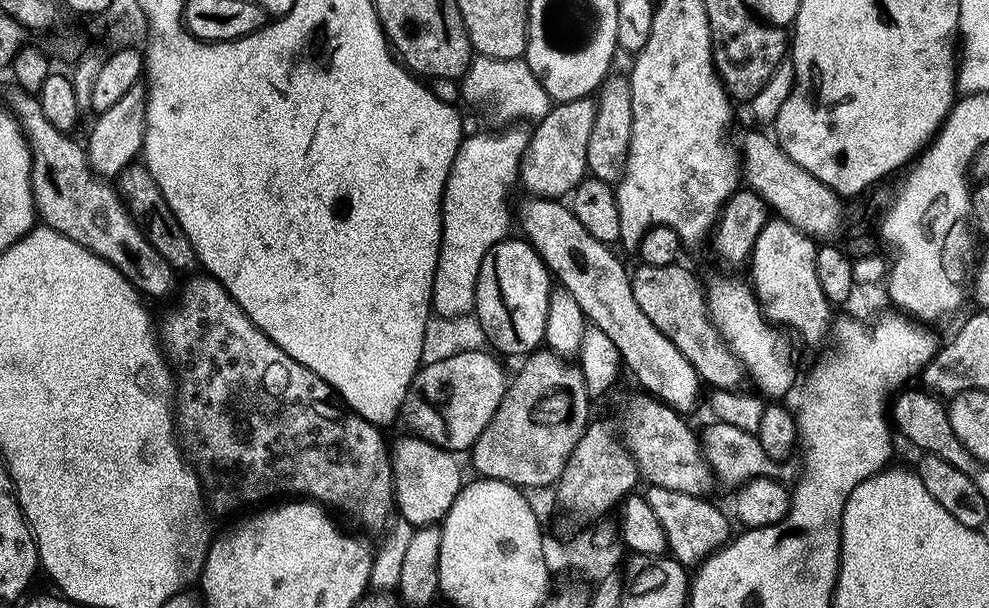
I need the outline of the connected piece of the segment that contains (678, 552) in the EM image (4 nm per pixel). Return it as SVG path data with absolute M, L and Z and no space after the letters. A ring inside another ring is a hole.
M649 487L647 491L646 499L650 510L654 510L658 522L662 522L662 530L668 539L668 548L679 564L699 565L700 561L711 556L717 548L723 548L728 543L730 539L728 520L711 504L711 499L665 488Z

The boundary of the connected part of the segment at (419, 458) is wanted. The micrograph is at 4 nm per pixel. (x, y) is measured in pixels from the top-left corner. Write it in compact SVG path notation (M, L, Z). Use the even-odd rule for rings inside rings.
M415 434L393 443L392 477L395 482L395 507L401 519L413 528L437 525L445 518L464 485L457 455L430 443Z

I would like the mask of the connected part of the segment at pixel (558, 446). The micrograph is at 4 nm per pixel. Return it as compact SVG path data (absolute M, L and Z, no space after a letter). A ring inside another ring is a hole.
M537 350L521 364L524 365L521 366L517 376L511 377L494 418L472 445L470 457L472 456L472 464L476 467L477 477L486 480L504 480L521 490L529 490L528 488L544 488L547 484L548 487L555 485L560 479L574 446L578 446L578 438L582 438L590 423L590 415L588 416L590 395L586 378L580 368L551 350Z

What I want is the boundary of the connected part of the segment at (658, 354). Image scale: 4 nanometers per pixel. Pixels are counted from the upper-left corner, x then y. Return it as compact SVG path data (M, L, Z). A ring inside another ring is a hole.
M524 198L520 204L520 220L524 223L523 239L527 240L536 253L544 260L549 273L554 277L555 283L561 288L570 290L574 294L574 302L582 306L582 314L589 325L603 330L617 347L623 367L632 371L632 376L641 384L645 393L651 394L657 400L669 404L675 412L688 414L688 411L700 400L702 381L700 375L682 358L682 352L642 314L638 302L634 302L634 290L629 269L624 269L624 264L612 253L609 245L598 242L598 238L586 234L586 229L578 218L574 218L571 207L559 199Z

